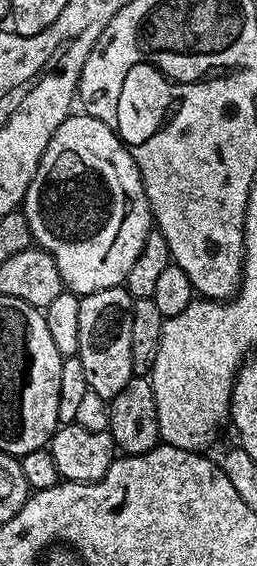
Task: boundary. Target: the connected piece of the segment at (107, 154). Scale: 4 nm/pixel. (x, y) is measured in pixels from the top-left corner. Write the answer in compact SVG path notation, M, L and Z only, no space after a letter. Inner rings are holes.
M86 112L72 113L61 128L53 132L41 156L41 164L37 164L37 172L25 192L21 209L25 220L29 220L34 245L53 256L64 287L80 296L123 286L129 268L133 268L147 235L153 229L151 205L147 202L133 156L114 130Z

